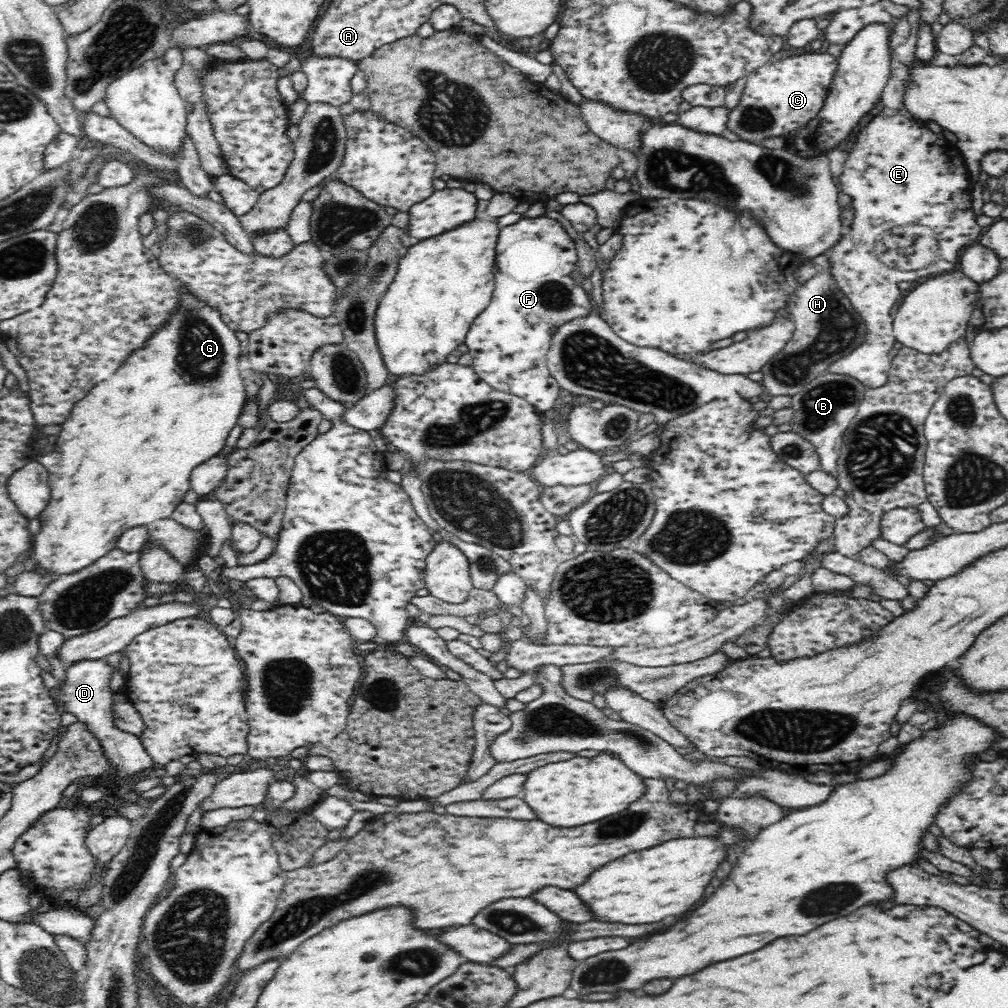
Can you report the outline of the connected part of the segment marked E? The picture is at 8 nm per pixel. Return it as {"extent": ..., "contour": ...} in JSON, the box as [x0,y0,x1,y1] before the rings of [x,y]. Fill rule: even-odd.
{"extent":[825,112,984,388],"contour":[[[887,112],[878,113],[858,133],[856,144],[849,152],[848,159],[842,167],[839,176],[838,188],[840,192],[849,194],[854,207],[853,221],[850,229],[838,242],[837,246],[826,252],[830,262],[830,277],[834,284],[844,293],[844,296],[852,303],[858,314],[864,319],[866,325],[866,338],[860,344],[860,348],[852,350],[848,356],[832,364],[825,372],[845,374],[855,378],[860,384],[868,388],[880,388],[886,384],[891,368],[892,357],[890,350],[897,342],[893,332],[892,304],[900,300],[900,282],[912,282],[926,276],[949,273],[957,263],[957,254],[978,242],[984,229],[977,224],[974,214],[972,197],[973,185],[968,179],[966,162],[955,144],[950,144],[943,134],[930,131],[924,124],[907,113],[890,115]],[[926,225],[934,229],[938,241],[938,258],[922,270],[902,272],[898,269],[888,268],[878,259],[874,251],[874,243],[885,231],[893,226]]]}

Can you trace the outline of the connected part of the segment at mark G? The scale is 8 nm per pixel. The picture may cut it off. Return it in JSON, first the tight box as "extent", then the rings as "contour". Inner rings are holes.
{"extent":[25,284,246,576],"contour":[[[178,284],[178,295],[180,295],[180,306],[172,314],[172,318],[162,328],[156,330],[155,334],[149,339],[148,346],[144,350],[139,349],[132,352],[126,358],[126,364],[120,366],[118,374],[112,374],[108,380],[98,382],[86,394],[86,398],[76,402],[70,416],[61,424],[62,431],[58,435],[54,450],[36,457],[38,463],[42,463],[44,467],[48,468],[52,498],[50,498],[48,506],[44,508],[44,512],[40,514],[42,528],[40,528],[38,534],[33,535],[30,553],[25,557],[30,562],[34,562],[34,569],[44,568],[47,572],[59,576],[74,574],[74,572],[94,564],[98,558],[102,558],[106,553],[116,549],[118,538],[126,530],[139,526],[146,527],[158,519],[170,518],[176,506],[184,500],[184,494],[191,489],[192,469],[217,454],[227,452],[225,440],[228,438],[232,427],[238,423],[238,418],[246,400],[244,382],[240,378],[243,374],[244,365],[242,356],[245,356],[245,354],[241,350],[235,332],[222,322],[220,313],[215,308],[208,306],[199,298],[195,298],[181,284]]]}

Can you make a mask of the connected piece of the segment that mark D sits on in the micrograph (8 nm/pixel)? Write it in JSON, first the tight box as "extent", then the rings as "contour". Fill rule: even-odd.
{"extent":[55,658,154,782],"contour":[[[105,658],[82,659],[72,663],[66,669],[65,680],[61,686],[60,695],[55,702],[61,711],[73,714],[79,722],[88,726],[88,730],[96,735],[96,739],[105,751],[106,759],[110,761],[112,767],[116,767],[116,772],[110,772],[110,782],[118,778],[128,778],[136,772],[154,768],[152,758],[147,754],[142,741],[137,736],[122,732],[115,726],[113,716],[114,693],[110,689],[112,666],[106,663]]]}

